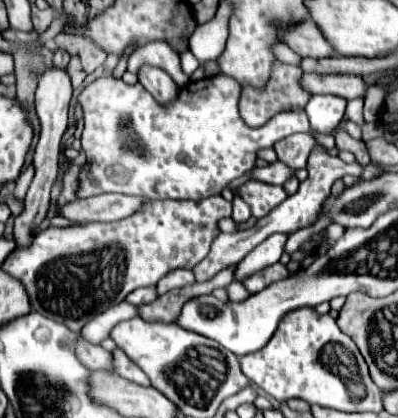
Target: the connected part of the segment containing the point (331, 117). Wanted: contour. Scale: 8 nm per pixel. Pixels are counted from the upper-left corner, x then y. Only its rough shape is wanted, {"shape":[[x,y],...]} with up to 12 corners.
{"shape":[[312,96],[306,114],[312,130],[328,134],[344,116],[338,96]]}

